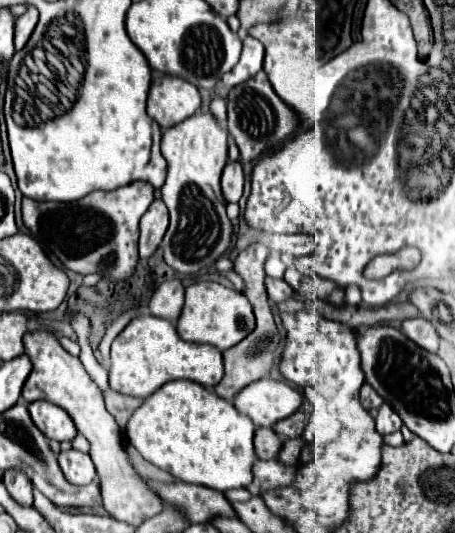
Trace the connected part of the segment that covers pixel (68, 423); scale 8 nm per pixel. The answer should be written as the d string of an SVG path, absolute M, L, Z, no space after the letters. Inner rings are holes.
M46 400L32 402L32 404L28 404L28 412L30 412L34 424L50 440L52 438L60 440L60 442L72 440L78 432L72 418L70 418L70 414L64 408L52 404L52 402L46 402Z

